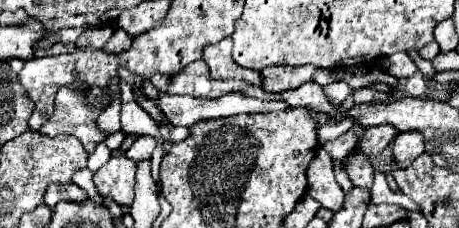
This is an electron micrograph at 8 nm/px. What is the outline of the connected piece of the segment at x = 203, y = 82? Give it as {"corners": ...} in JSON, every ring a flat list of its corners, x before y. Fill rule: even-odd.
{"corners":[[198,60,186,66,186,70,166,76,166,74,154,74,150,82,164,94,176,96,176,94,188,94,196,98,210,98,216,100,218,96,230,92,230,90,242,90,244,94,258,94,260,98,270,98,270,92,262,90,260,86,246,86,244,82,220,82,210,78,206,62]]}

